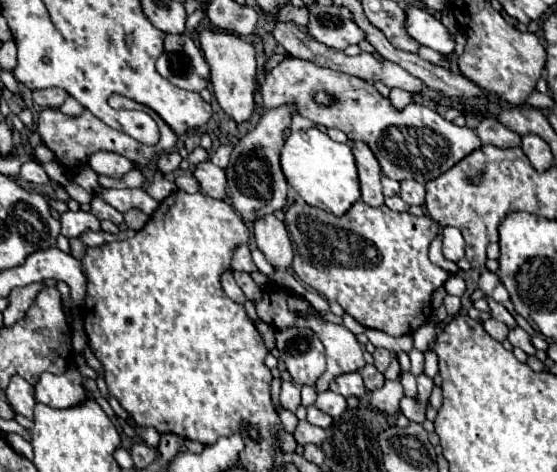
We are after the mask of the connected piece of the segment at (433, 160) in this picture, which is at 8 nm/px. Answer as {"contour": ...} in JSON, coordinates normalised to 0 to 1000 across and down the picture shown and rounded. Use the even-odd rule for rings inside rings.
{"contour":[[[526,119],[504,127],[476,161],[469,199],[476,229],[497,229],[504,220],[526,216],[533,242],[558,250],[566,263],[580,263],[583,271],[609,271],[627,288],[627,297],[648,297],[662,305],[688,356],[688,369],[716,386],[741,377],[763,390],[813,356],[824,339],[864,309],[860,288],[846,271],[799,258],[799,250],[770,225],[738,216],[731,229],[709,233],[698,220],[698,208],[688,208],[673,182],[652,174],[648,165],[594,144],[576,144]],[[573,191],[591,195],[605,216],[594,225],[566,220],[562,203]]]}

